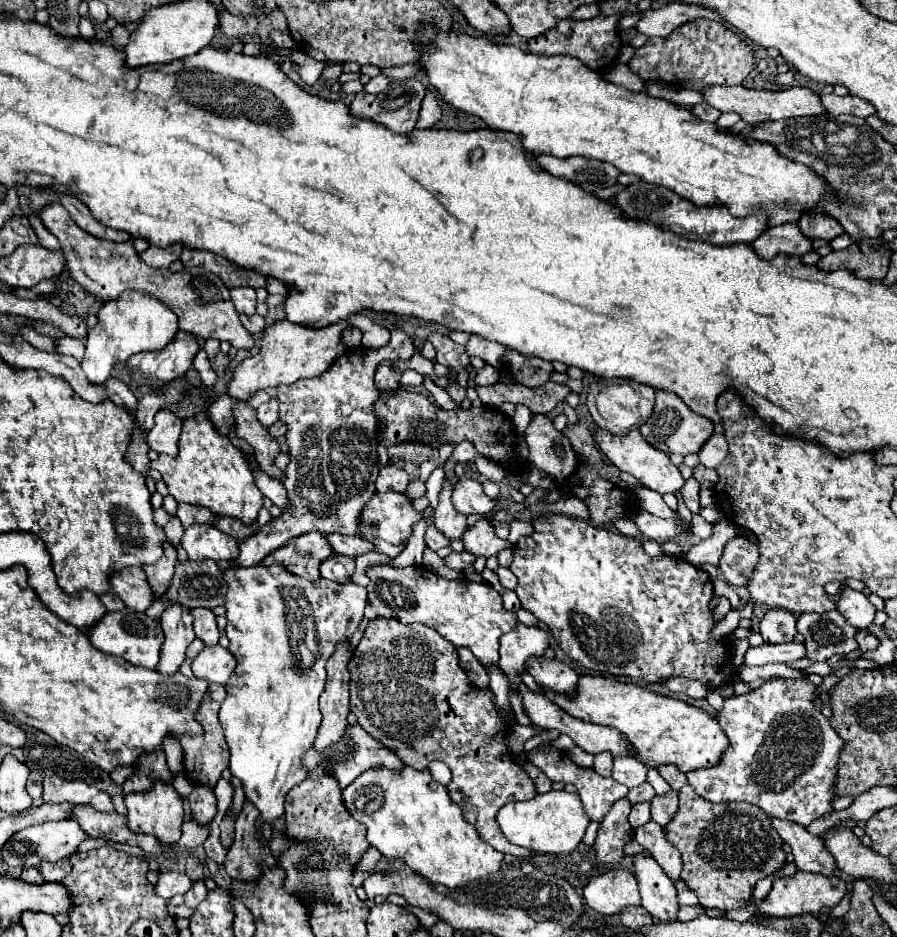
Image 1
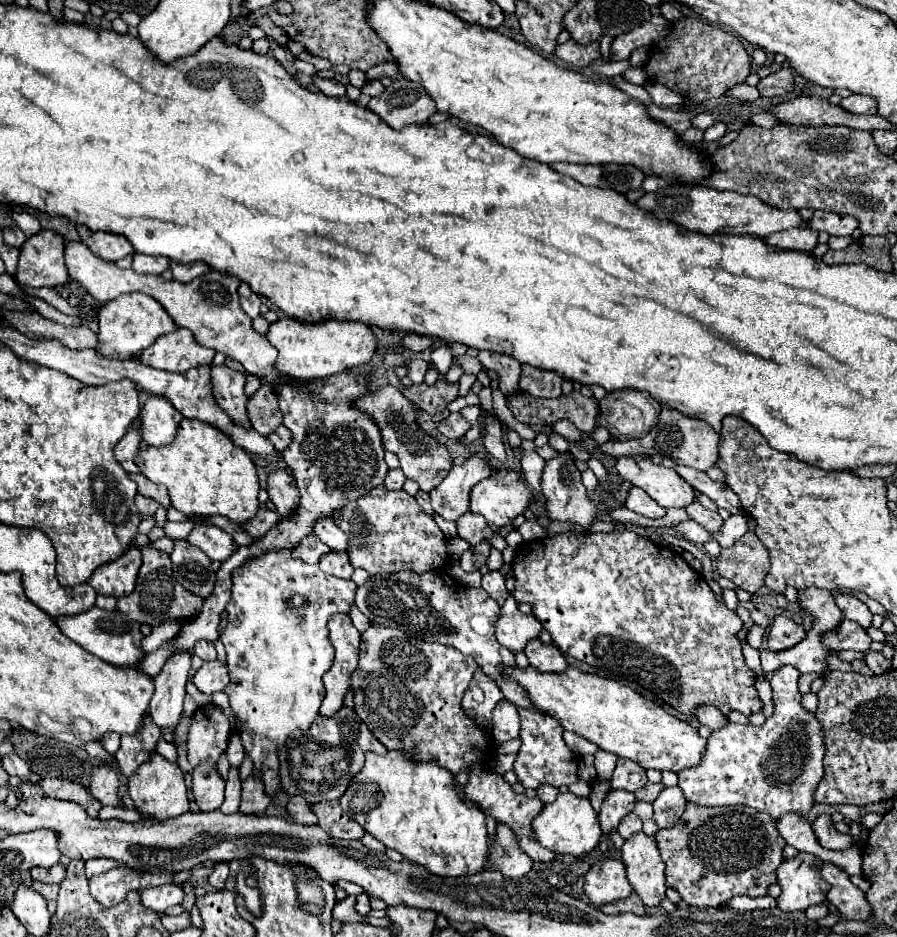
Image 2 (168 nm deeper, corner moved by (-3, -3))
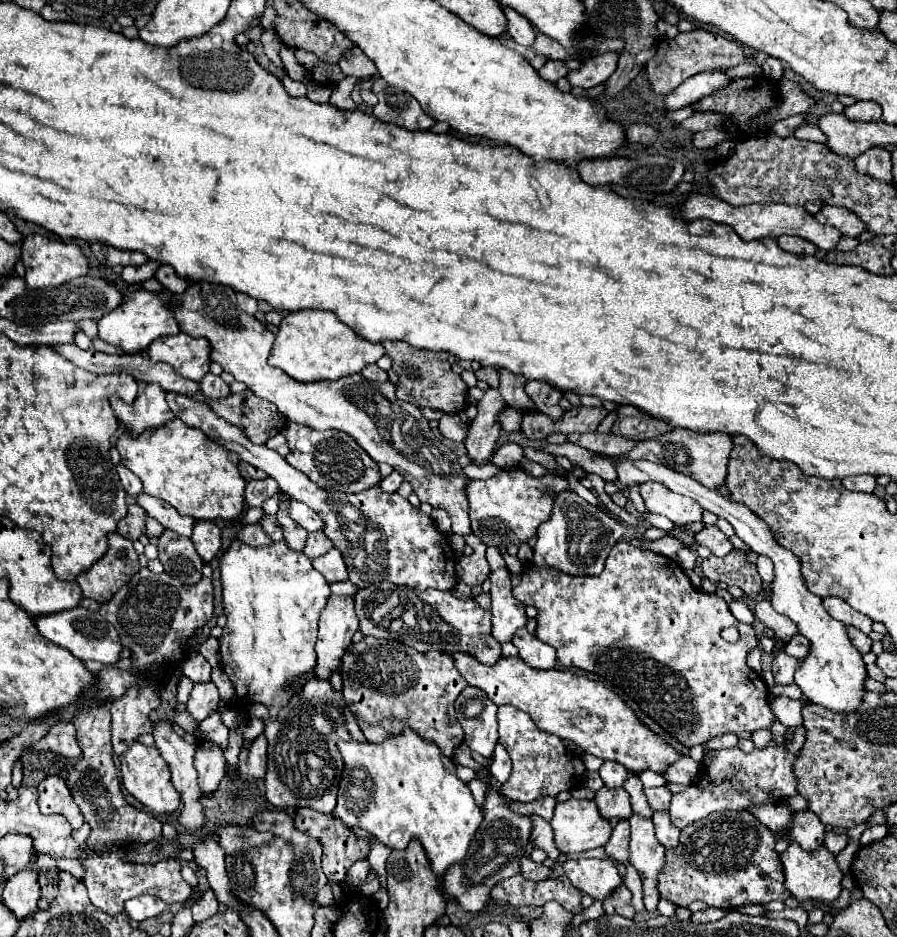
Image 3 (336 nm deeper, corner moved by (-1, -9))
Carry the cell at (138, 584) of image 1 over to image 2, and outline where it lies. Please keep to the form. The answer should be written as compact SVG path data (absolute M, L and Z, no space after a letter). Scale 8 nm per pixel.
M131 546L129 552L123 554L119 560L113 560L113 564L97 568L89 584L95 588L97 594L115 598L129 596L135 590L139 568L141 568L141 552L137 546Z

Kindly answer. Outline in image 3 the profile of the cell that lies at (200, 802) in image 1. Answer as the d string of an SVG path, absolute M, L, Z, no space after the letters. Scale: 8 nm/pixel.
M201 742L195 752L195 768L199 772L199 786L203 794L217 790L219 780L225 776L223 750L213 742Z

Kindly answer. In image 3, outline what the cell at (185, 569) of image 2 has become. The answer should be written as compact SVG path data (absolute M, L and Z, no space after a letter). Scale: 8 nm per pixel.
M163 530L157 548L159 560L169 576L175 576L185 584L197 584L201 580L203 562L189 538L179 536L173 530Z

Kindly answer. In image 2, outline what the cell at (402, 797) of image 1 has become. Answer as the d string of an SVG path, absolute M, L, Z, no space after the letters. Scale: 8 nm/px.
M367 752L363 770L351 780L349 788L341 796L341 808L387 848L397 850L403 858L421 864L435 876L469 876L481 872L489 864L489 840L483 812L463 796L453 774L435 762L417 764L401 752L387 752L387 756Z

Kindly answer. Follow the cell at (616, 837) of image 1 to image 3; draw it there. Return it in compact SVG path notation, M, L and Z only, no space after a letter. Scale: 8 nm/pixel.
M603 786L601 790L595 792L595 804L599 806L601 816L607 818L607 820L625 818L625 816L631 814L629 794L623 788L607 788L607 786Z

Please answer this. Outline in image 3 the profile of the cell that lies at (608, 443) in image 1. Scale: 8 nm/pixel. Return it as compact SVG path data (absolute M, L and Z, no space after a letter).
M647 482L645 486L639 486L639 490L647 510L651 514L661 514L669 518L677 528L701 520L703 510L701 506L697 506L697 502L693 502L691 498L673 494L669 488L661 486L659 482L653 482L653 484Z

